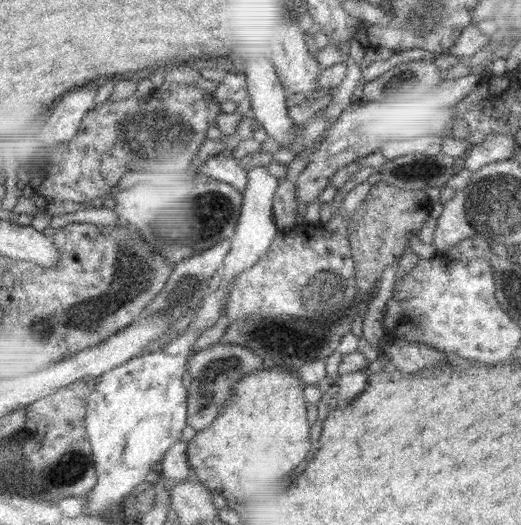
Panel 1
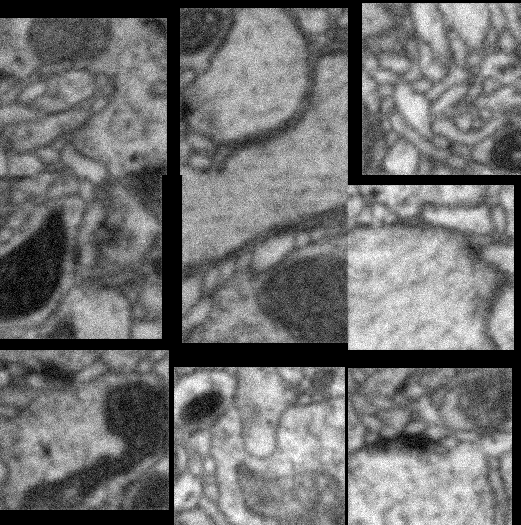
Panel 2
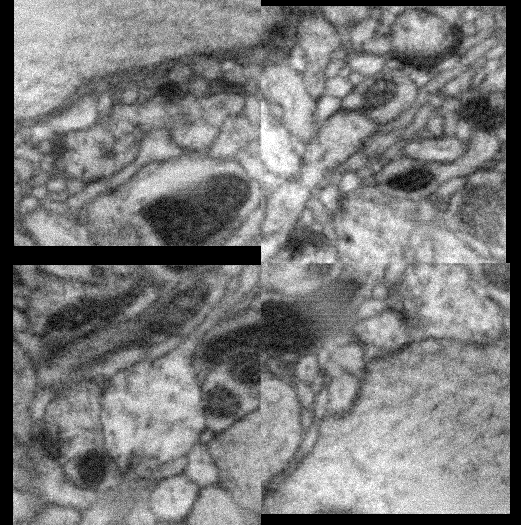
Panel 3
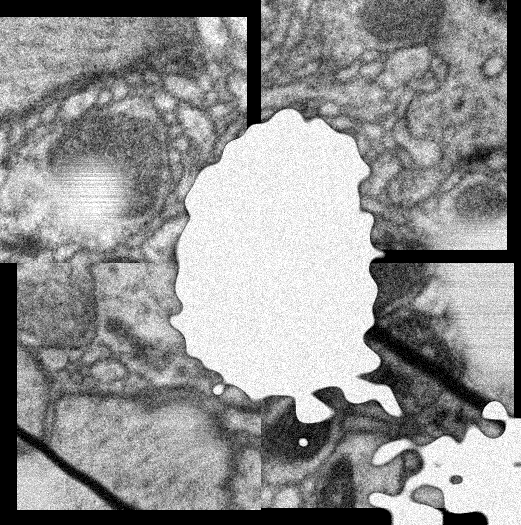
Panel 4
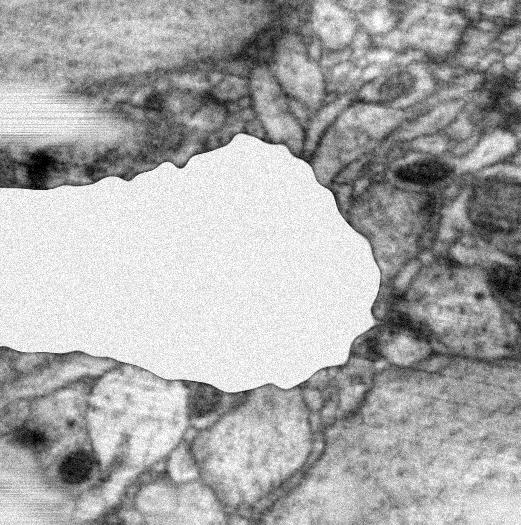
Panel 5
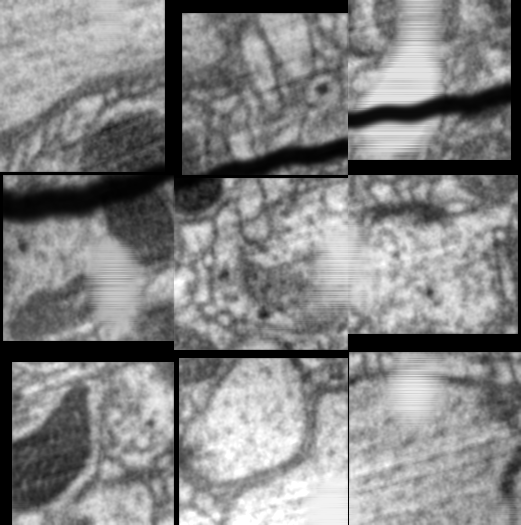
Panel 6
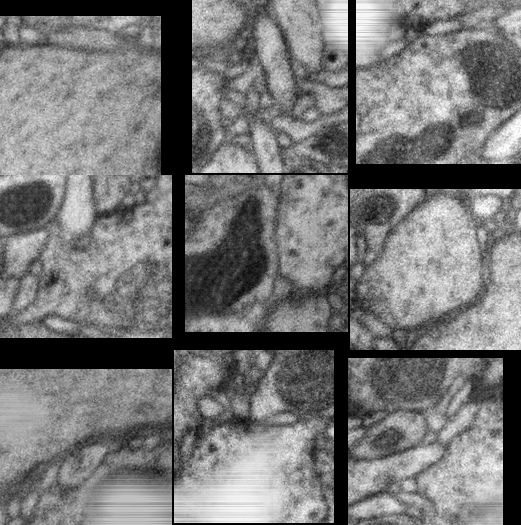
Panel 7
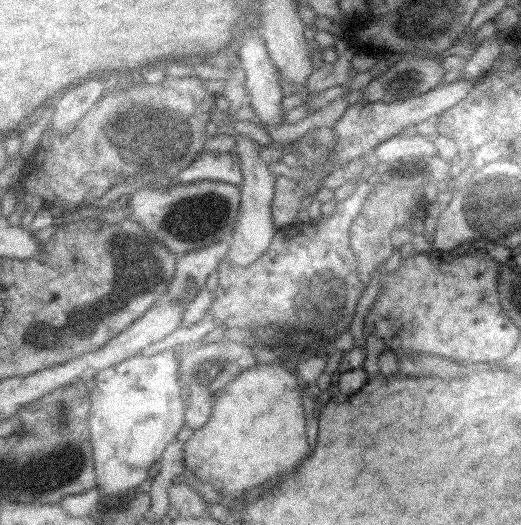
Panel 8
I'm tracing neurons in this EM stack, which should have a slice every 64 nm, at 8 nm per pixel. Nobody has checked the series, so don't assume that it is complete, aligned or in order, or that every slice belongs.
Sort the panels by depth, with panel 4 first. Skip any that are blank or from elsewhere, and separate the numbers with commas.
4, 2, 6, 7, 8, 1, 5, 3

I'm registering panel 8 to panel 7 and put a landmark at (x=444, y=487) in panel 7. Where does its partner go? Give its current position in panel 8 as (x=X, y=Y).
(x=463, y=129)

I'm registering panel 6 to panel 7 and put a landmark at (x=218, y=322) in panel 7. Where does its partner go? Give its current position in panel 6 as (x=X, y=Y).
(x=43, y=512)

